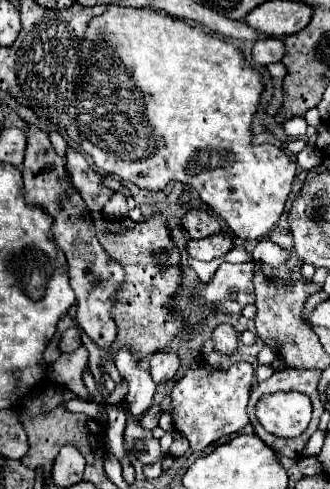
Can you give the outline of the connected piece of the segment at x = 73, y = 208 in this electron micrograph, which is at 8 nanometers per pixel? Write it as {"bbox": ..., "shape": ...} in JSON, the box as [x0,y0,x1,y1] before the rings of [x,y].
{"bbox":[21,124,125,356],"shape":[[[31,124],[27,132],[27,152],[25,152],[25,162],[21,172],[25,180],[25,200],[29,204],[43,206],[55,222],[53,236],[59,248],[67,256],[71,288],[75,290],[75,296],[77,296],[77,322],[81,330],[93,340],[93,344],[97,344],[97,348],[105,352],[105,356],[113,356],[117,326],[111,320],[111,308],[113,308],[113,294],[125,278],[123,266],[117,262],[109,264],[109,258],[103,246],[97,242],[89,208],[85,208],[85,202],[71,188],[65,176],[65,160],[53,150],[47,132],[37,128],[35,124]]]}

